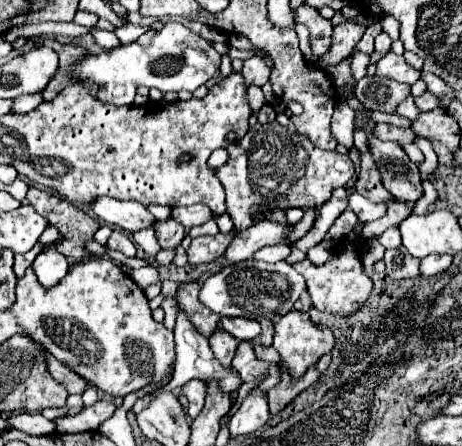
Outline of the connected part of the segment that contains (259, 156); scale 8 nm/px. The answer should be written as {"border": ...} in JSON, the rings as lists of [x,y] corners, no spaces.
{"border":[[[278,122],[262,124],[258,130],[248,130],[248,134],[240,142],[228,146],[228,154],[230,154],[228,164],[218,168],[216,176],[222,182],[224,190],[226,190],[226,208],[228,208],[226,212],[232,216],[236,228],[230,234],[204,235],[193,238],[190,248],[186,250],[190,266],[194,266],[194,264],[208,264],[208,262],[214,262],[214,260],[222,258],[222,254],[228,248],[230,240],[240,230],[246,230],[250,224],[254,224],[262,212],[268,212],[268,210],[288,210],[288,208],[296,208],[296,206],[298,208],[320,208],[330,198],[334,188],[344,186],[354,176],[354,164],[348,158],[348,154],[320,150],[306,136],[302,136],[298,132],[290,132],[288,128],[280,126]]]}

